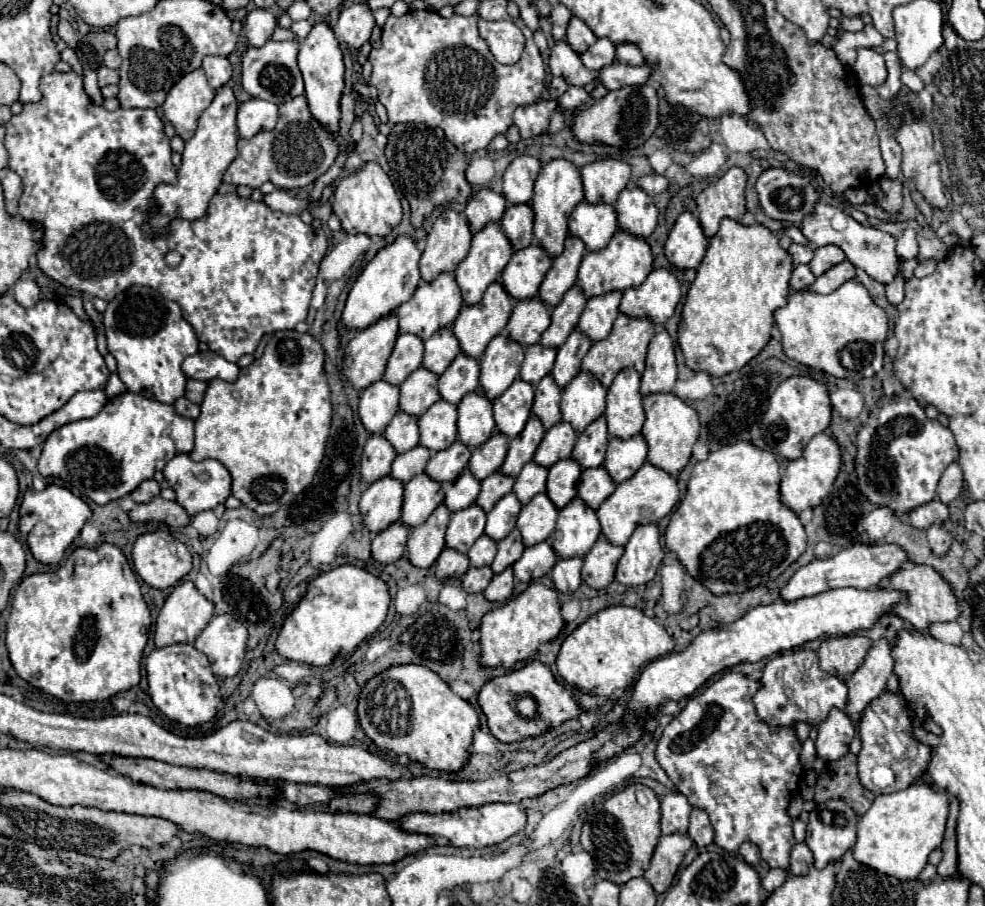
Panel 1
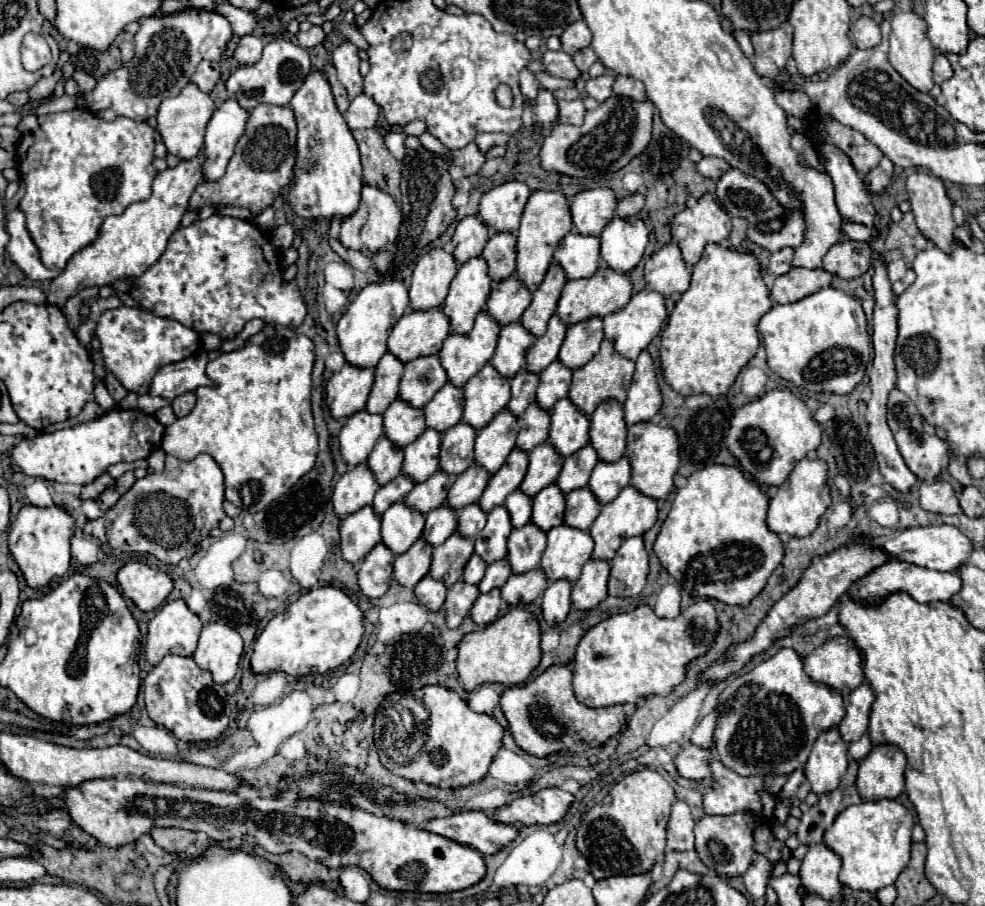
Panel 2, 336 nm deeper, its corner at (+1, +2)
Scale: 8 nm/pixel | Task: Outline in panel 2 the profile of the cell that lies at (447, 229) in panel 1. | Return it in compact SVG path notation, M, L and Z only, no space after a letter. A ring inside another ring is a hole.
M430 249L414 267L410 283L410 307L430 309L444 303L448 295L448 285L458 273L458 263L452 253L444 249Z

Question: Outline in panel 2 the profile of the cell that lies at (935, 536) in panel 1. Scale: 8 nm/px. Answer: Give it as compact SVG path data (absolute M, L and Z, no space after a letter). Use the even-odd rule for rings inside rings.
M922 481L918 491L920 491L920 505L926 511L942 515L956 515L962 511L954 489L946 481L932 481L932 483Z

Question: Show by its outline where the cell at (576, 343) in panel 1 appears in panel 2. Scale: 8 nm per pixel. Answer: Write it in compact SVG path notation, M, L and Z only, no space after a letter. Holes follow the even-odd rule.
M558 359L552 361L542 373L540 373L540 385L536 393L536 401L542 409L552 409L554 403L568 395L572 379L572 369L562 365Z

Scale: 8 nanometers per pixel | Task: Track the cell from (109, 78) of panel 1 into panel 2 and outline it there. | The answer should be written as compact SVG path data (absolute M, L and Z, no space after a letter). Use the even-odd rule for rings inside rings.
M76 71L76 73L72 75L72 79L76 81L76 85L80 87L82 93L90 93L90 91L96 87L96 79L94 79L92 75L84 73L84 71Z

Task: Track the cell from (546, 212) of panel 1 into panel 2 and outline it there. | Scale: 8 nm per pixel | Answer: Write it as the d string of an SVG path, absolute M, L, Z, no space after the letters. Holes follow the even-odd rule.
M538 189L528 197L526 209L522 213L522 223L518 229L518 243L516 243L518 277L522 277L522 281L526 281L528 289L534 291L542 283L542 279L552 263L552 255L554 255L554 249L558 247L558 241L570 229L572 229L572 215L570 215L566 195L562 191Z

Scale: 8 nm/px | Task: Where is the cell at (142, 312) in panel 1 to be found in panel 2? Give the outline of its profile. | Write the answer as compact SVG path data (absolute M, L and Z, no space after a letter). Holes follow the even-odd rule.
M128 305L104 311L96 327L96 337L102 347L104 367L114 373L126 391L136 395L150 393L152 379L164 365L182 361L200 349L200 335L194 329Z

